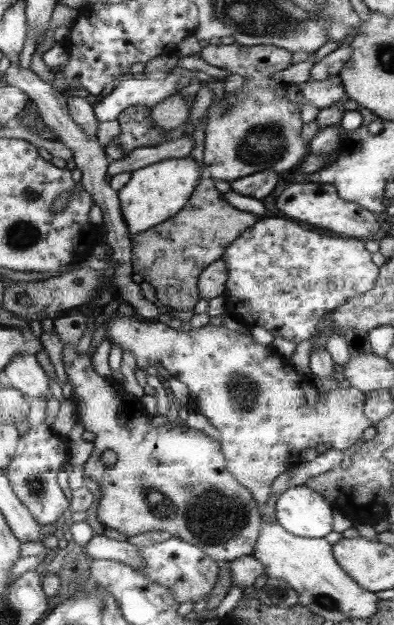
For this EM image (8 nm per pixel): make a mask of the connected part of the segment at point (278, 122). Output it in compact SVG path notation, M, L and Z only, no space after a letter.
M238 43L225 45L209 44L201 49L200 56L210 66L217 66L230 73L238 73L245 77L246 83L233 94L225 94L222 100L216 100L208 108L204 117L206 129L204 129L204 167L207 176L218 181L234 183L238 179L246 178L262 171L276 171L278 174L293 169L304 157L308 155L308 145L300 137L304 121L301 119L301 107L291 102L281 91L285 87L284 82L274 80L274 73L288 69L293 64L293 52L276 47L275 45L240 45Z

